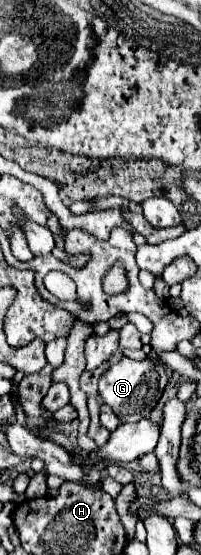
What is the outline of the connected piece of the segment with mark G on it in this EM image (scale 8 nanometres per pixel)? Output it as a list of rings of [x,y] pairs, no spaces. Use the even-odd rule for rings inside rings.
[[[121,357],[99,377],[99,397],[117,415],[121,415],[121,421],[129,421],[129,419],[135,421],[139,417],[147,417],[147,413],[157,403],[157,397],[161,395],[165,385],[167,385],[167,373],[163,365],[157,365],[151,359],[133,361],[133,359]]]

